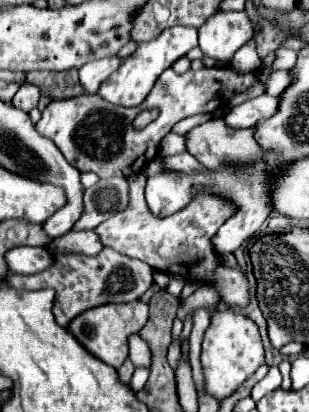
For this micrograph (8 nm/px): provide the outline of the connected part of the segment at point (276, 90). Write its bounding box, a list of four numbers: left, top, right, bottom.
[265,69,293,97]

